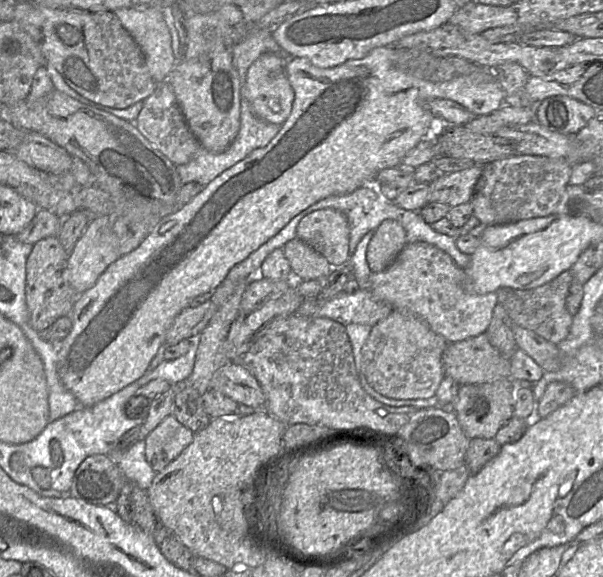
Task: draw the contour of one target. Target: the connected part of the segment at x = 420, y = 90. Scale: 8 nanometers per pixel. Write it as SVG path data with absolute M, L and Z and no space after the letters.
M390 46L375 48L361 59L332 68L318 68L306 58L289 57L285 70L294 91L293 106L270 143L252 151L180 210L164 217L136 249L110 264L90 289L78 295L70 313L71 331L57 346L57 373L80 407L92 407L145 375L176 316L197 296L212 293L233 266L296 215L324 198L370 185L380 171L400 166L403 157L425 139L435 117L427 109L429 100L452 100L474 117L490 115L504 105L504 91L493 69L479 67L468 75L432 82L398 68L390 59L390 50Z

